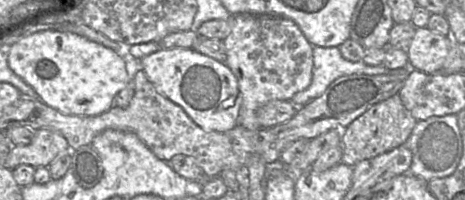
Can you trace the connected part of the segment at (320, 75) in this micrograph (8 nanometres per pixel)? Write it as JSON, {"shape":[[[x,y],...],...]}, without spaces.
{"shape":[[[313,47],[313,72],[309,86],[296,93],[289,101],[296,107],[304,106],[309,101],[321,96],[327,87],[337,78],[351,74],[402,74],[410,69],[388,69],[384,65],[370,66],[362,60],[346,60],[339,47]]]}

